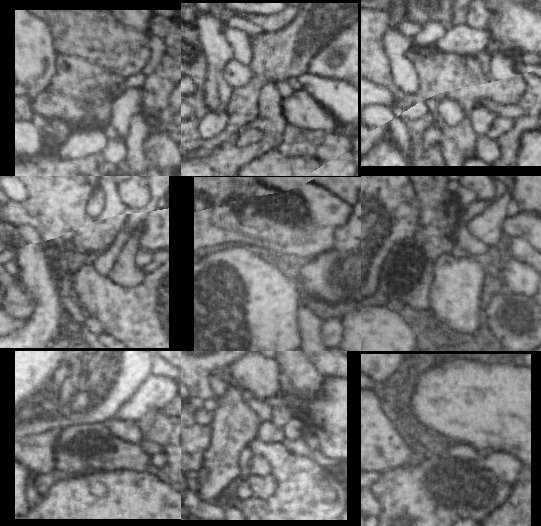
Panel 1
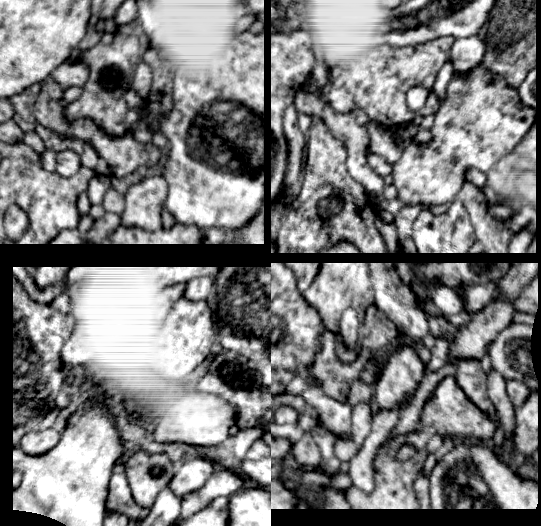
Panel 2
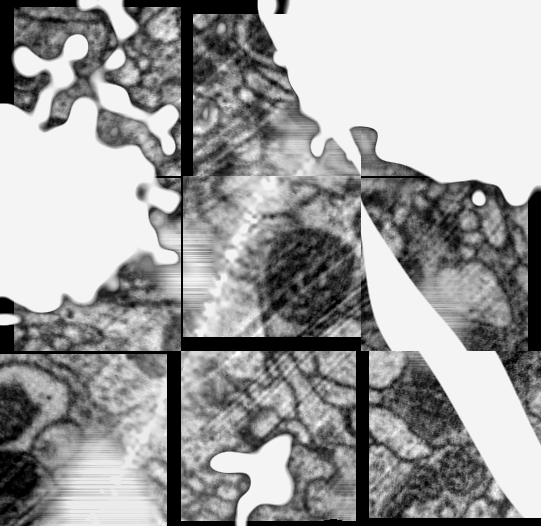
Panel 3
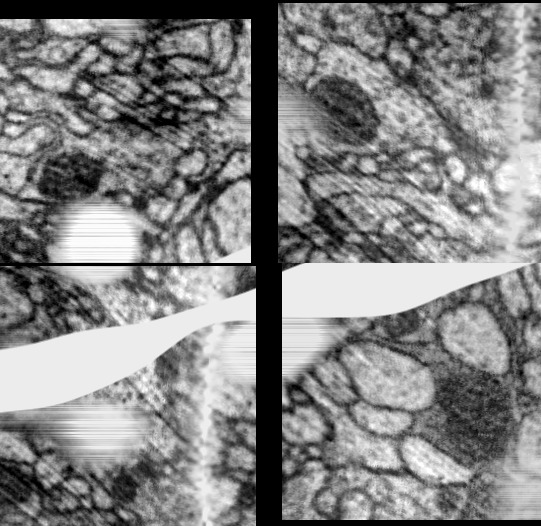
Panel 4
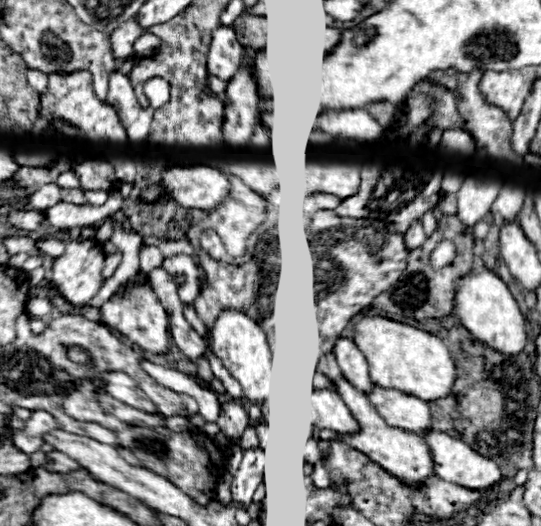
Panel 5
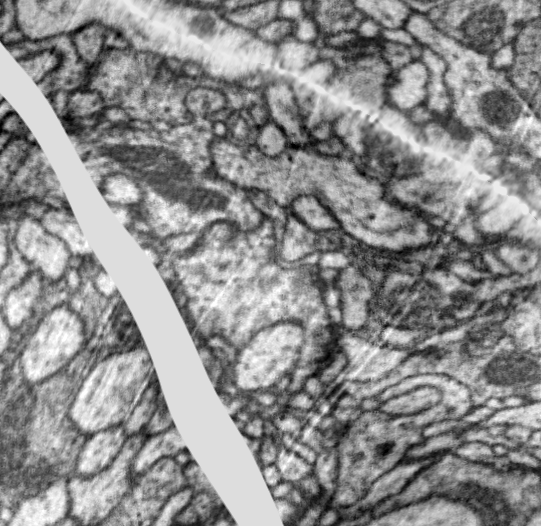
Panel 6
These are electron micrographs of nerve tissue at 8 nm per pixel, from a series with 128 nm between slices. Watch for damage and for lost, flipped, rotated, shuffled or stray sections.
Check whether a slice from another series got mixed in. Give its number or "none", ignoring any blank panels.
none

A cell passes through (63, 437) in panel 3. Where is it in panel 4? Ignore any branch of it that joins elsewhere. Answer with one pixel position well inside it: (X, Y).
(52, 467)

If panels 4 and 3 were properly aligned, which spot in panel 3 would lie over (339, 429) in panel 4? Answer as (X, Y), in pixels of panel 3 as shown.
(319, 414)

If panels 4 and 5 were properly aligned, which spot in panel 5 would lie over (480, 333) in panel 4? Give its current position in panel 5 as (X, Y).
(488, 291)

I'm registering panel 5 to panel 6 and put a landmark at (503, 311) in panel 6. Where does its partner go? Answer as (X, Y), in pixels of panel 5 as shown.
(36, 300)

